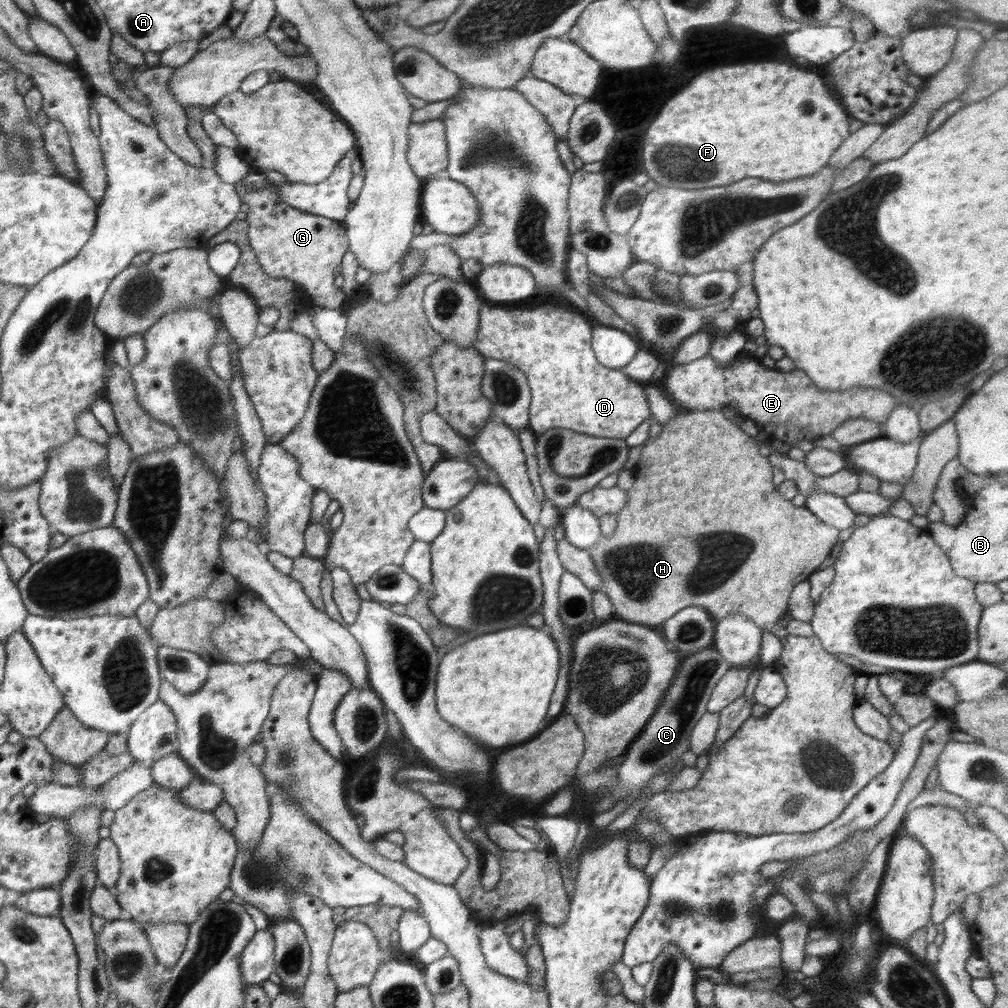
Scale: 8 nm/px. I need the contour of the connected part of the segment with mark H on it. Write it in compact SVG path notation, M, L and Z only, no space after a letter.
M718 410L691 411L680 413L662 426L662 431L656 438L649 437L640 452L640 458L634 464L634 484L625 491L625 506L617 514L616 531L607 538L601 536L596 545L589 551L596 570L602 580L601 591L610 597L613 604L614 617L628 621L630 624L642 624L648 628L669 620L683 608L701 606L711 613L714 618L724 619L729 615L741 615L752 620L760 629L768 629L774 636L785 640L788 636L786 628L777 624L789 612L788 598L798 582L809 580L818 566L828 558L831 549L838 541L840 530L821 522L807 507L798 508L790 500L780 496L773 482L773 472L768 458L760 455L759 443L749 438L729 415Z

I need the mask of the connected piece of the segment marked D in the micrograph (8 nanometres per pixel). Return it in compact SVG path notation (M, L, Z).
M484 302L480 307L480 324L473 347L485 357L504 360L525 375L531 392L529 428L536 435L552 428L566 428L579 433L604 438L625 439L642 422L651 418L644 384L631 379L621 368L608 368L598 362L591 347L591 332L595 323L585 313L558 304L542 304L536 308L492 308Z

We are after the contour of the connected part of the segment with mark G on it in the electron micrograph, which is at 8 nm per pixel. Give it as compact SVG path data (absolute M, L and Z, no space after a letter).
M240 179L234 184L248 209L248 238L256 260L271 278L290 280L302 288L312 304L331 309L343 308L346 294L334 285L336 268L349 250L344 224L325 216L300 211L280 199L278 189L246 189Z

